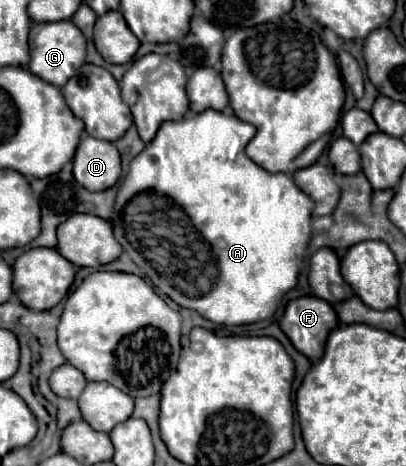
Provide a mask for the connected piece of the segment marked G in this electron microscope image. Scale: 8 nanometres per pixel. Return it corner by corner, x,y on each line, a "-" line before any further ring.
71,20
61,22
41,22
33,24
29,32
29,46
31,46
31,62
29,70
43,78
53,86
63,86
85,62
85,36

